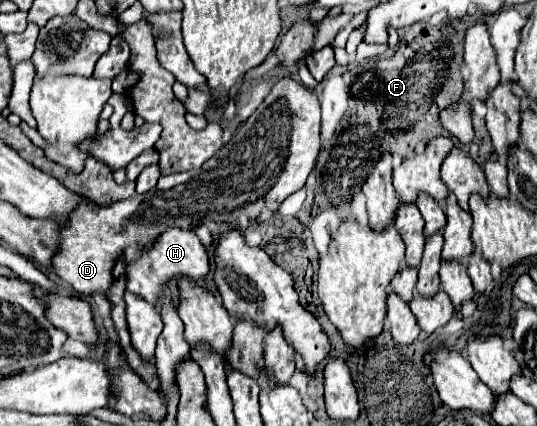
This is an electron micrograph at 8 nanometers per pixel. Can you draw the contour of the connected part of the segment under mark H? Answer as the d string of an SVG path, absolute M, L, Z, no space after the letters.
M170 227L134 265L128 267L126 289L130 293L136 293L146 301L158 305L162 289L170 279L190 277L192 281L200 281L200 279L206 279L208 273L210 273L210 259L208 259L204 245L196 237L196 233L184 231L178 227Z

